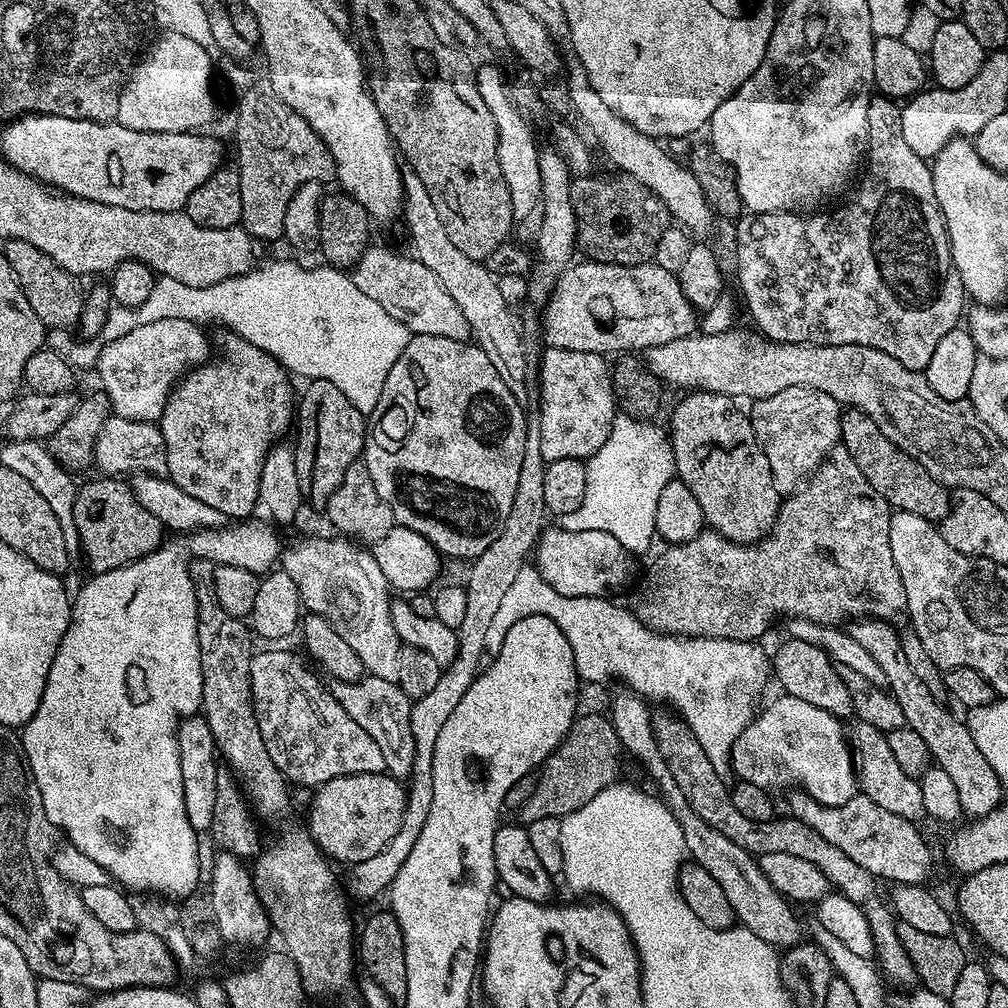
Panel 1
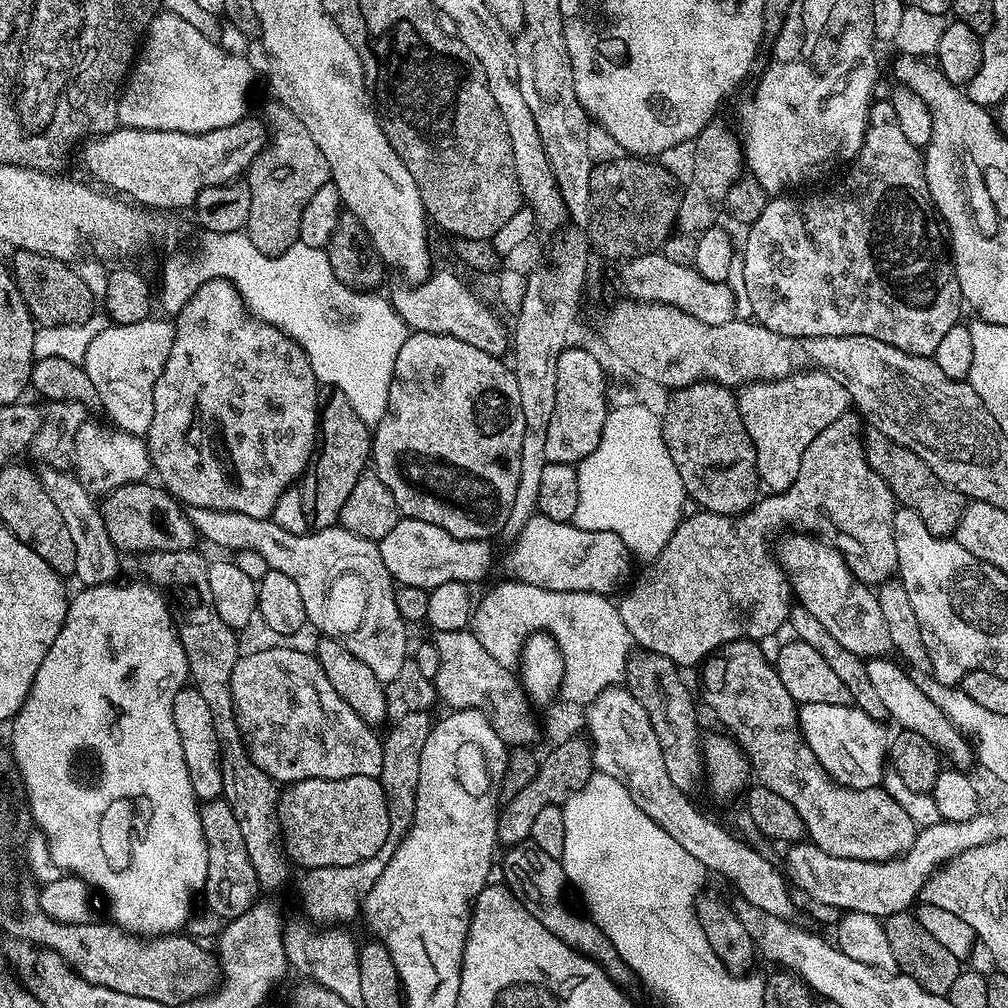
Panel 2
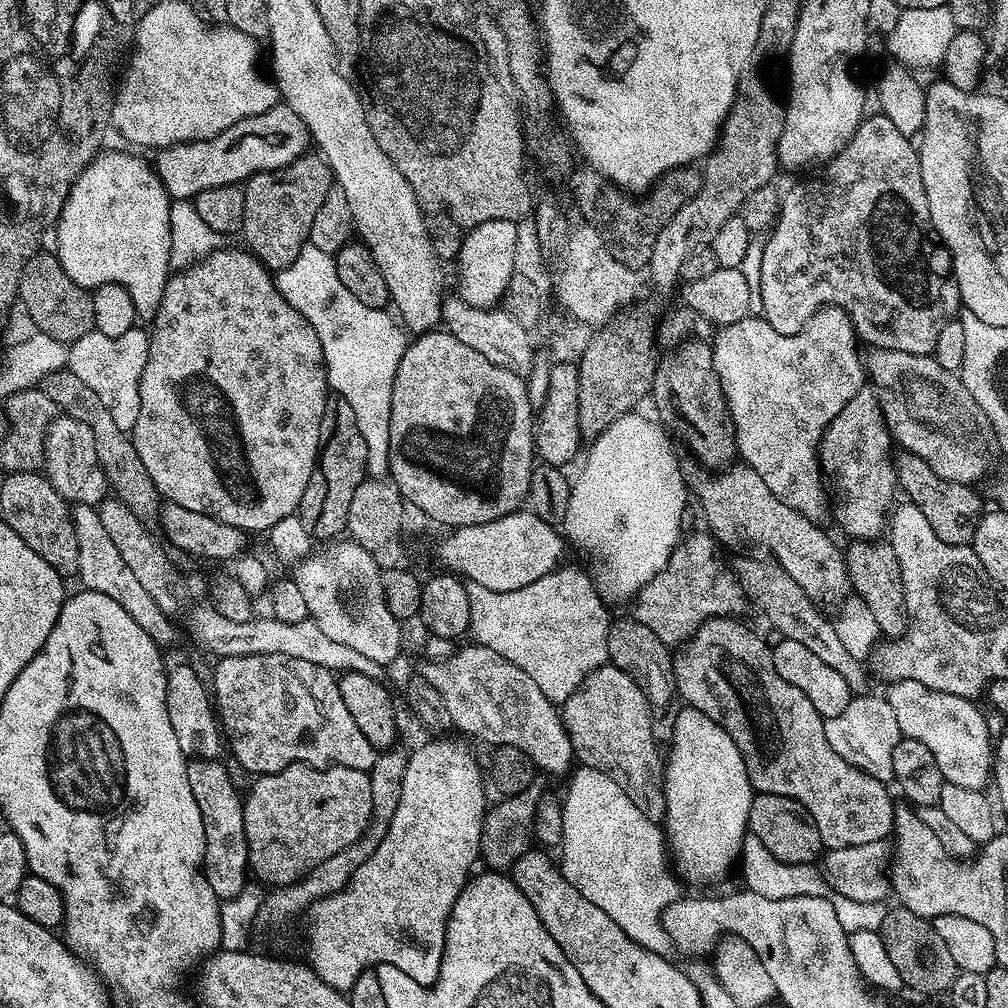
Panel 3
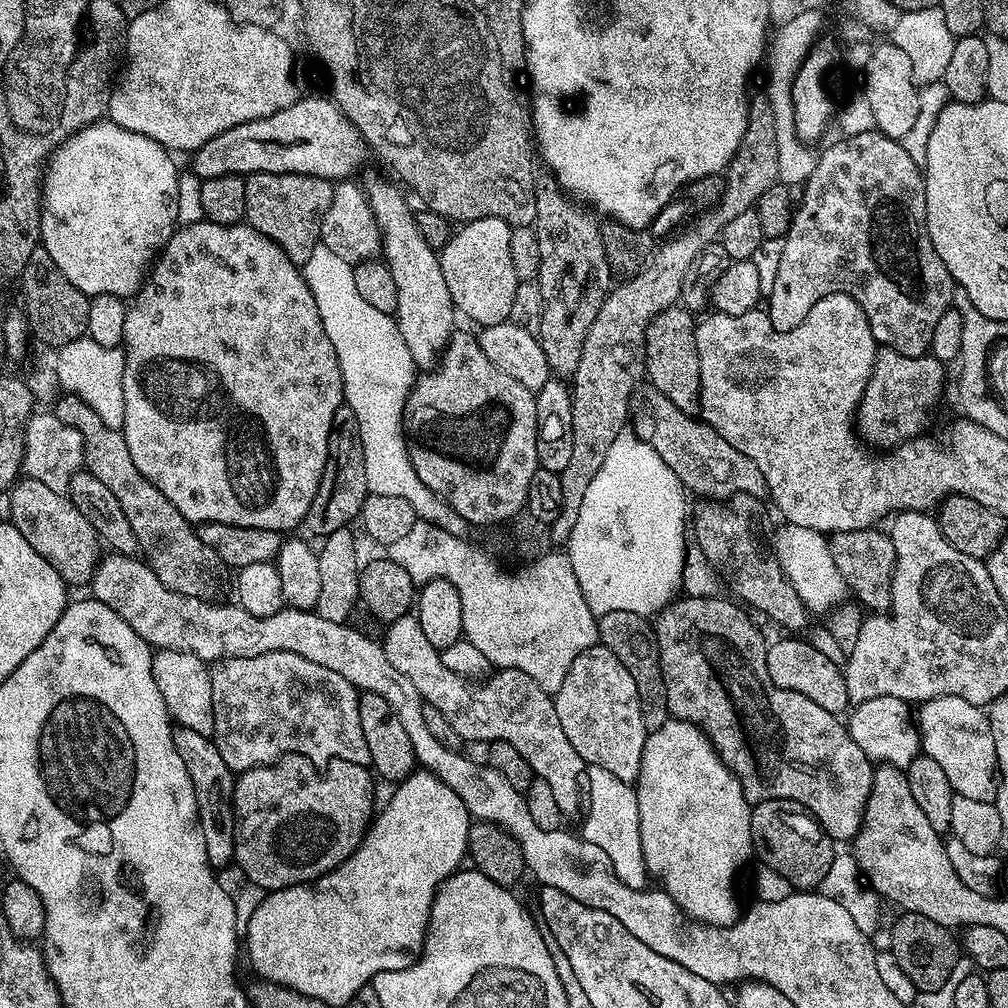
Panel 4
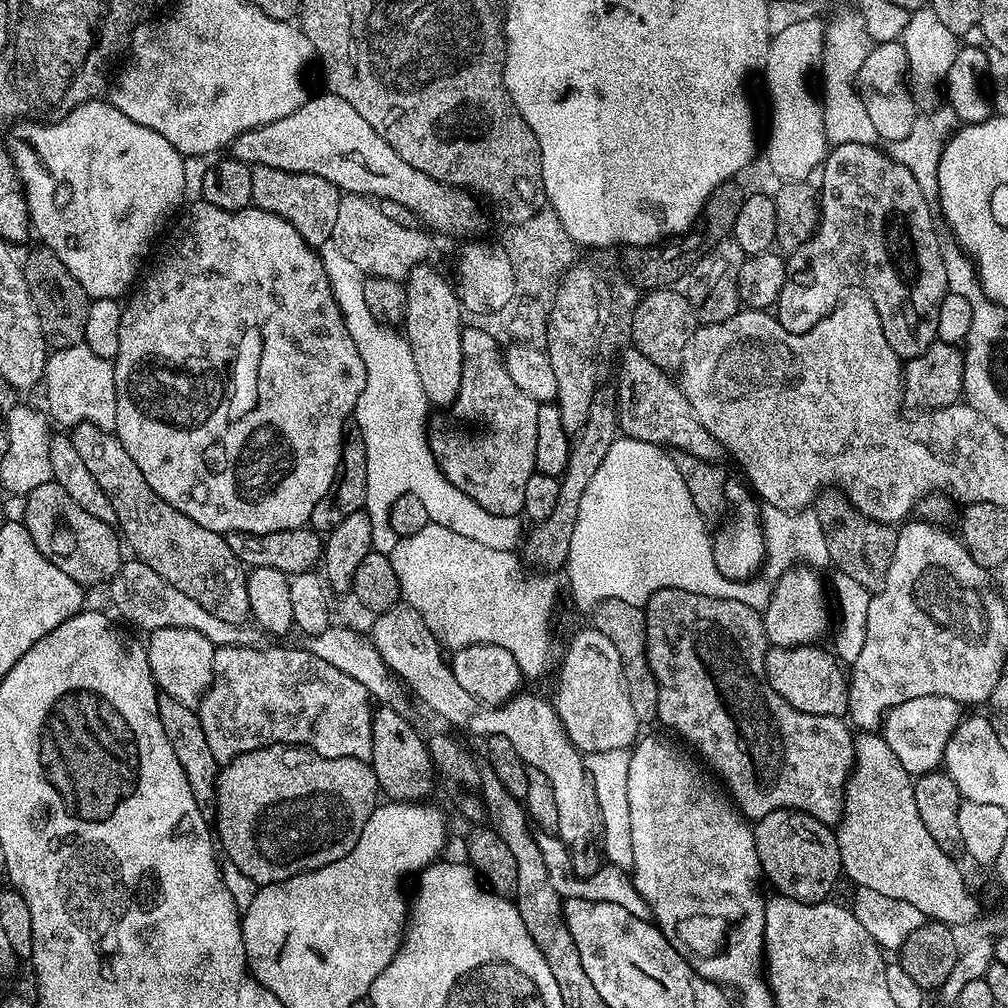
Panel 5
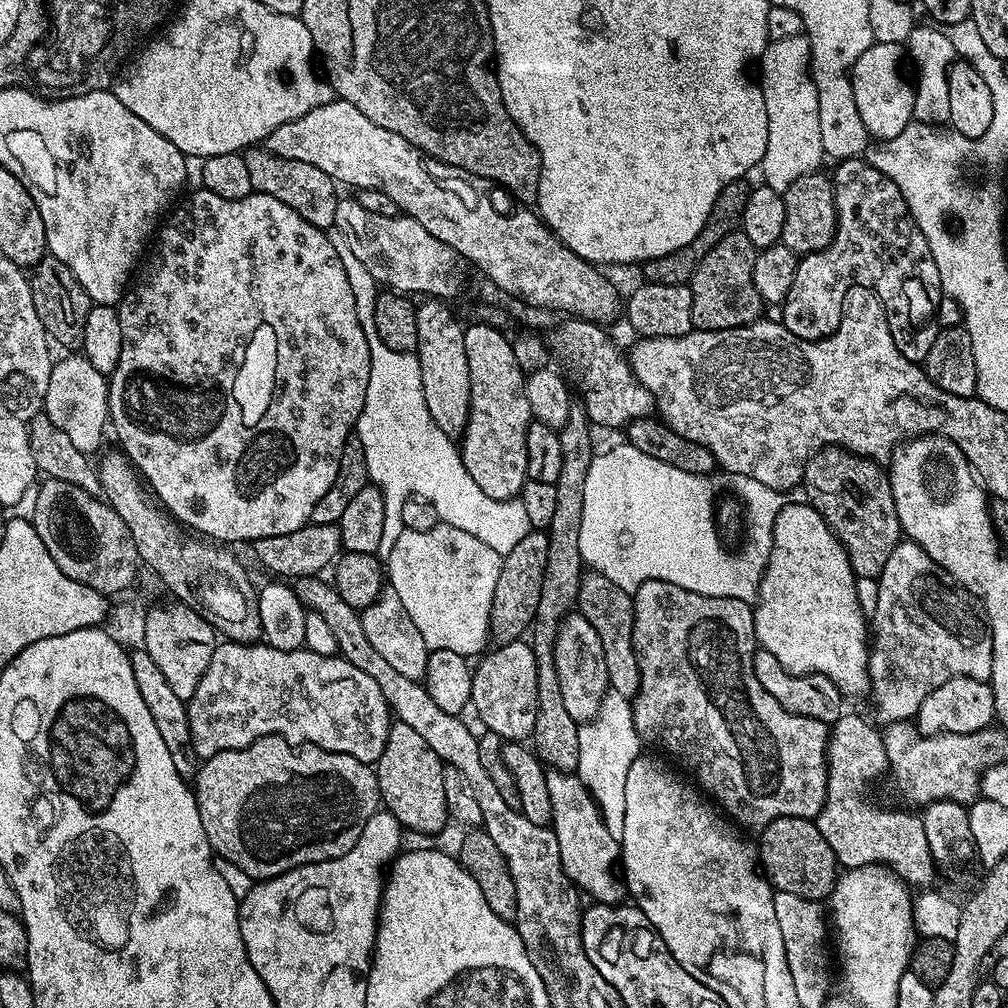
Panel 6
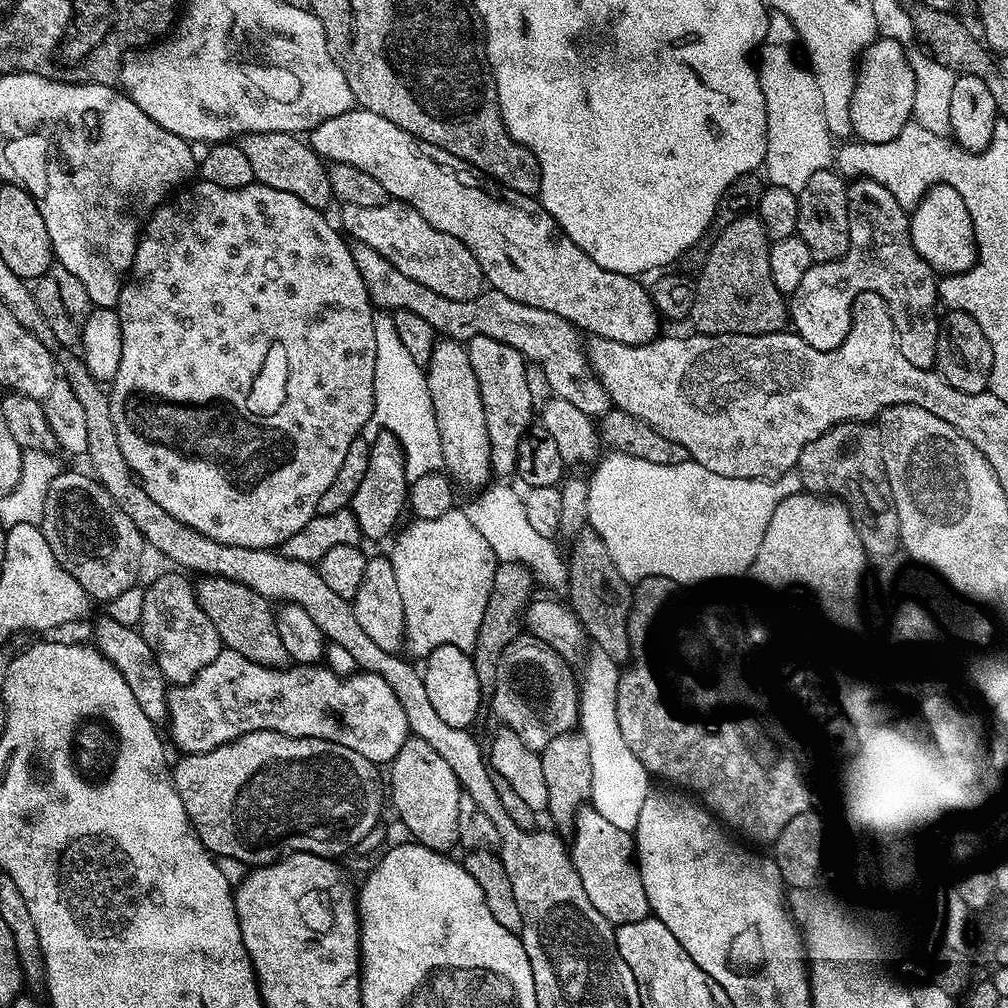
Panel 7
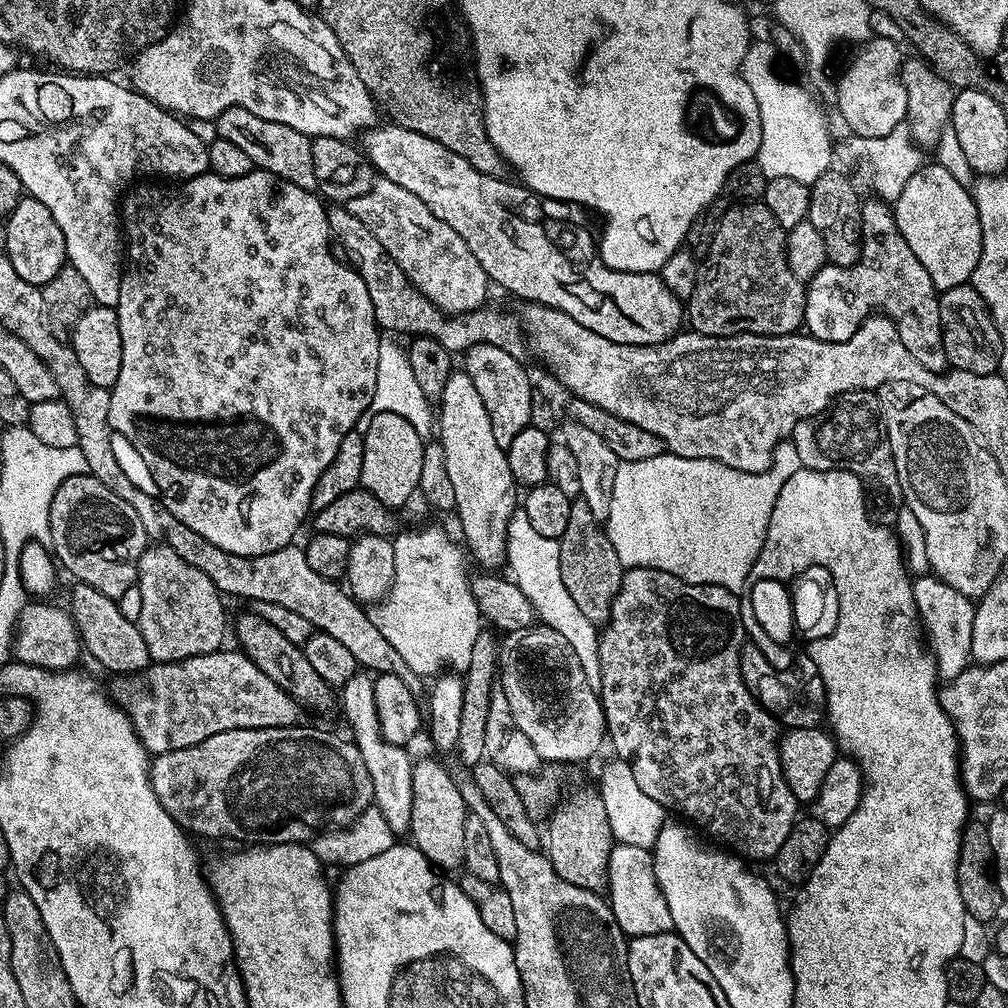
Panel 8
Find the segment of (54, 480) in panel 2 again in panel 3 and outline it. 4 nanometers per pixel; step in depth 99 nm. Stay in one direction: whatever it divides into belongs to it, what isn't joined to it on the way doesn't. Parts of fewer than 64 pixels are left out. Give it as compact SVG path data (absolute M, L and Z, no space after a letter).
M78 504L71 509L70 515L78 542L78 580L84 583L81 585L87 591L101 592L106 594L106 598L114 598L114 602L118 602L118 606L122 606L122 610L126 610L126 614L130 614L130 618L134 618L134 622L138 622L138 626L142 626L142 630L146 630L152 640L161 646L167 646L172 640L169 613L163 612L158 602L154 602L154 598L150 598L150 594L142 590L142 585L138 578L134 578L130 566L122 562L122 554L118 554L114 542L110 542L102 527L99 511L91 504Z

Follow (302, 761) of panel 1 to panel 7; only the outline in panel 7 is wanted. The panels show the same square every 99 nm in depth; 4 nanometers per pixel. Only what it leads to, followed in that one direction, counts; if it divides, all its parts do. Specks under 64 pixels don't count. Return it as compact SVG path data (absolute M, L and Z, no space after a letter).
M221 650L218 658L214 658L214 662L203 668L190 683L169 691L166 728L172 731L173 742L184 754L209 752L247 732L270 730L287 736L322 738L326 742L338 742L338 746L350 746L350 750L362 754L362 758L377 766L391 765L410 735L402 704L394 698L390 682L378 674L357 670L351 676L343 677L319 663L293 663L282 668L267 668L258 662L250 662L242 654L227 650Z

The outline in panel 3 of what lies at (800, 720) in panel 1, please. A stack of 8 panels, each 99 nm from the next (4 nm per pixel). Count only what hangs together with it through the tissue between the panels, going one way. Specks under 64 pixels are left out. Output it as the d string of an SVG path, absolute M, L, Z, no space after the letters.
M883 695L853 696L850 706L846 706L842 714L834 714L834 718L825 720L824 729L826 742L830 742L846 762L879 780L888 782L893 779L892 755L902 737L898 718L894 718L894 710L890 710L890 702Z

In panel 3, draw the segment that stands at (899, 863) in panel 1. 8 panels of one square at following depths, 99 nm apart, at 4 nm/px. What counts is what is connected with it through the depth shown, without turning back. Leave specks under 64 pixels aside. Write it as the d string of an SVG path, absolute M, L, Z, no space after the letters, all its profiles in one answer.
M730 616L707 620L689 640L684 641L672 662L679 699L684 700L689 708L702 710L706 718L714 718L714 722L718 722L718 726L734 738L734 746L738 746L746 762L746 774L757 793L794 798L807 810L818 826L820 843L825 849L887 841L892 836L896 809L894 799L884 789L887 788L885 781L855 768L836 753L830 742L826 742L824 717L814 710L810 698L806 698L798 686L790 686L790 682L774 670L772 649L768 647L767 639L759 636L754 629L747 628L742 621Z

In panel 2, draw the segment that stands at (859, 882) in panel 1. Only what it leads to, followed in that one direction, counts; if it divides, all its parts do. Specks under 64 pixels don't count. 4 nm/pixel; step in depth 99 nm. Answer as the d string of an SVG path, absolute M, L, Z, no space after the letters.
M643 650L628 657L626 687L646 708L649 721L662 748L670 781L678 790L691 793L696 779L702 776L702 731L696 721L696 704L692 692L684 685L681 669L670 658Z

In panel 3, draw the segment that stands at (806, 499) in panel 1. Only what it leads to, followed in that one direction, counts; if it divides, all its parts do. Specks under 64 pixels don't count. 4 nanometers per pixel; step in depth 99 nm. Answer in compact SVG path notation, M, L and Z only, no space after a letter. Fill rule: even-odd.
M865 386L838 410L838 418L830 422L830 426L824 431L824 437L820 439L821 469L829 477L836 476L840 483L840 501L834 504L834 520L840 523L842 531L852 540L874 540L883 537L886 532L886 521L890 516L890 509L898 496L898 481L896 479L896 466L894 463L894 441L888 432L884 421L884 415L880 412L880 401L877 393L871 387ZM704 532L685 535L670 554L664 569L642 586L631 605L634 619L654 630L654 634L669 646L683 645L707 620L719 616L739 617L746 605L740 579L729 565L727 568L716 557L717 541Z

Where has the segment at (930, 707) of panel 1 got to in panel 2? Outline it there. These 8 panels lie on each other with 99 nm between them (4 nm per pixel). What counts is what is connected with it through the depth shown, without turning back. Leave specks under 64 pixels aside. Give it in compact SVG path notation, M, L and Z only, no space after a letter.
M788 534L778 544L780 566L788 576L799 607L822 622L833 638L850 654L861 658L887 657L892 652L890 634L878 607L878 598L869 585L853 576L844 556L831 544L812 534Z

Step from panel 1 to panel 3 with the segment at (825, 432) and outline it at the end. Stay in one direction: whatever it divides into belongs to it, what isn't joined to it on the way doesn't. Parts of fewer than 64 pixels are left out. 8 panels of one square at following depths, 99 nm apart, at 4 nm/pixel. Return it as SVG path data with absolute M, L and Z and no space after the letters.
M829 306L815 312L812 315L812 320L798 334L778 334L778 330L774 330L774 326L770 326L756 314L749 314L746 318L733 324L725 324L717 332L720 333L716 337L713 335L710 340L712 361L714 370L718 374L718 382L722 382L722 394L726 398L726 406L732 415L732 425L736 427L736 451L739 459L743 463L749 464L758 474L762 474L762 482L766 482L766 486L770 486L774 498L786 502L786 506L798 510L798 514L802 514L810 520L824 522L824 519L827 516L829 519L830 516L830 500L828 504L828 496L824 493L825 477L822 475L818 455L820 439L824 437L824 431L828 429L830 422L834 422L834 418L838 418L838 410L842 410L842 406L846 406L846 402L850 402L850 398L854 398L854 394L858 394L858 390L865 387L866 384L866 364L862 359L862 352L860 356L861 345L858 343L856 327L853 326L852 319L841 308Z

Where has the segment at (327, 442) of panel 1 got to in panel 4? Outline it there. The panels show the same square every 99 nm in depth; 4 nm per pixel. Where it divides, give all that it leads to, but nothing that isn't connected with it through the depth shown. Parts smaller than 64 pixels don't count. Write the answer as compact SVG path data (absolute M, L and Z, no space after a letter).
M347 406L334 410L334 422L330 422L330 438L328 439L328 461L324 471L326 482L321 483L314 494L314 502L310 502L310 510L305 514L303 523L303 527L309 528L318 538L325 538L336 530L349 527L359 517L364 500L370 494L366 484L366 458L362 450L362 434L358 430L358 418L354 418L354 410L350 410Z

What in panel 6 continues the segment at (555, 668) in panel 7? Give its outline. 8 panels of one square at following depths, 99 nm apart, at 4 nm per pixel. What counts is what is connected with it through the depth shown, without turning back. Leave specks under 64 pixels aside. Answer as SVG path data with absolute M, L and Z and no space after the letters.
M517 640L499 646L485 653L475 665L471 684L471 707L475 708L482 725L487 731L494 732L508 742L524 742L535 733L538 708L537 660L531 645L524 640Z

